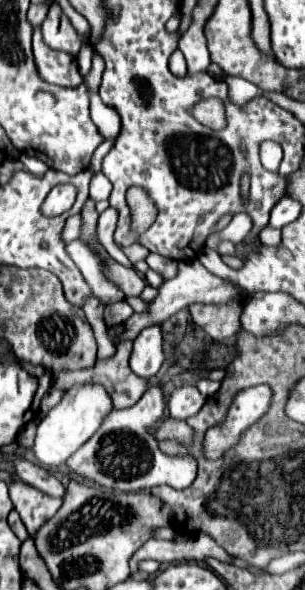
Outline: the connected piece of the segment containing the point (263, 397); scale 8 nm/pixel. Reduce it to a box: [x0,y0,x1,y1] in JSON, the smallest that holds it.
[204,386,272,460]

